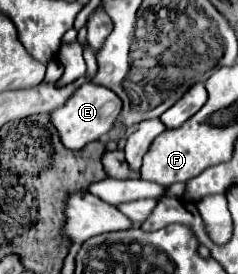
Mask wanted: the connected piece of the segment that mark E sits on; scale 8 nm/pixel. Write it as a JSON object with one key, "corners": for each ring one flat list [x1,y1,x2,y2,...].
{"corners":[[86,82,84,86,80,86,80,90,76,90,76,94,72,94,72,98,68,98,64,106,52,112,52,124,60,132,60,138,64,138,64,146,70,146,70,150,80,150,88,142,98,140,100,136,110,132,120,116,120,110,122,100,112,90,94,82]]}

